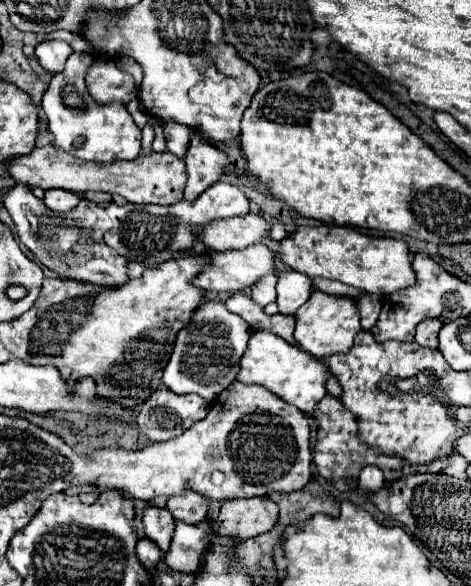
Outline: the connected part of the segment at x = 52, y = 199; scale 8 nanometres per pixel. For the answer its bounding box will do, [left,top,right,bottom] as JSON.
[45,189,81,213]

